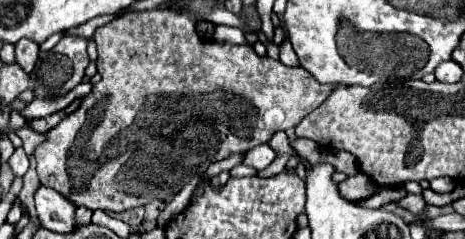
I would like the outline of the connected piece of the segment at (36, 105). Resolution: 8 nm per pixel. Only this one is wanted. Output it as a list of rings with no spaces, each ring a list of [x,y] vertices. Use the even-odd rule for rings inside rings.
[[[69,91],[69,95],[61,95],[61,99],[33,99],[27,107],[27,119],[37,119],[37,117],[47,117],[51,113],[57,113],[65,109],[73,99],[79,99],[81,95]]]

